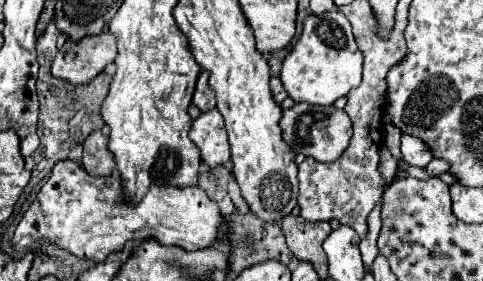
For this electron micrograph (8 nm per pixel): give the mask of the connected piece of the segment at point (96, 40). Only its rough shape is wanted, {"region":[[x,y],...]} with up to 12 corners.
{"region":[[109,29],[67,39],[51,73],[71,83],[87,83],[117,53]]}

